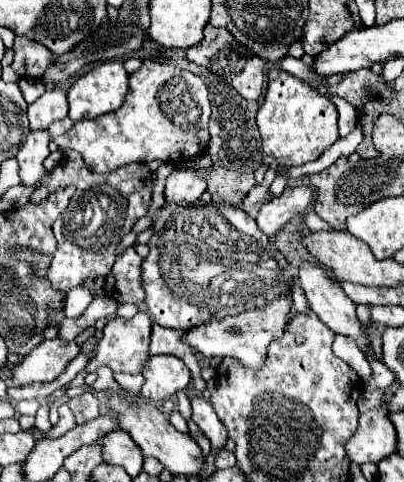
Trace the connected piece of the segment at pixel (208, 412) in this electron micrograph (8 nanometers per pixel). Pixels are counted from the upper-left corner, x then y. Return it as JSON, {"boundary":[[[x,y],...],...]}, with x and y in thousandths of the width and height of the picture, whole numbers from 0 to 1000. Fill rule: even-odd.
{"boundary":[[[478,817],[468,830],[473,830],[473,842],[478,842],[478,876],[522,913],[527,934],[522,934],[517,950],[522,950],[522,959],[532,959],[532,942],[562,917],[562,892],[547,880],[547,871],[537,867],[537,859],[532,859],[532,851],[527,851],[527,842],[522,842],[517,830],[507,830],[498,817]]]}

